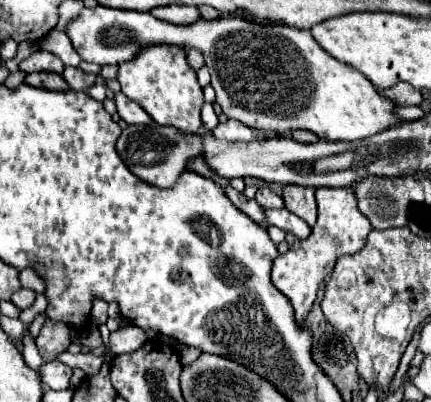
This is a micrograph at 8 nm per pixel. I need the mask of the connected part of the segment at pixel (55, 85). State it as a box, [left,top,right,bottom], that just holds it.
[24,72,70,92]

